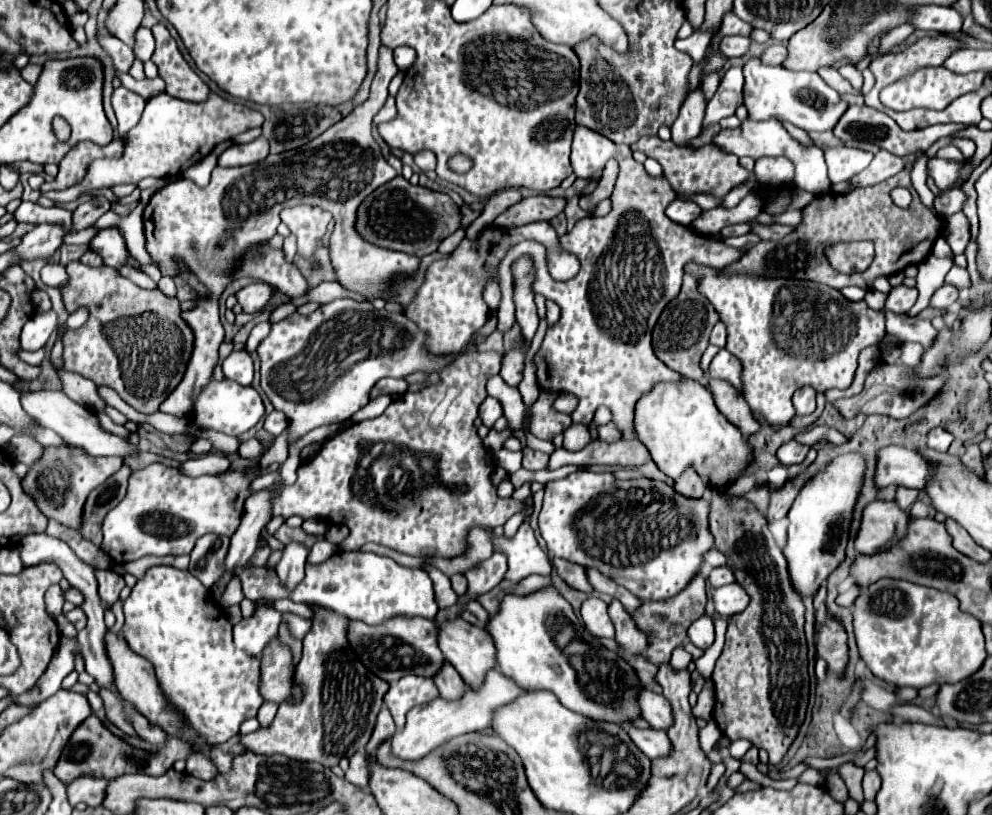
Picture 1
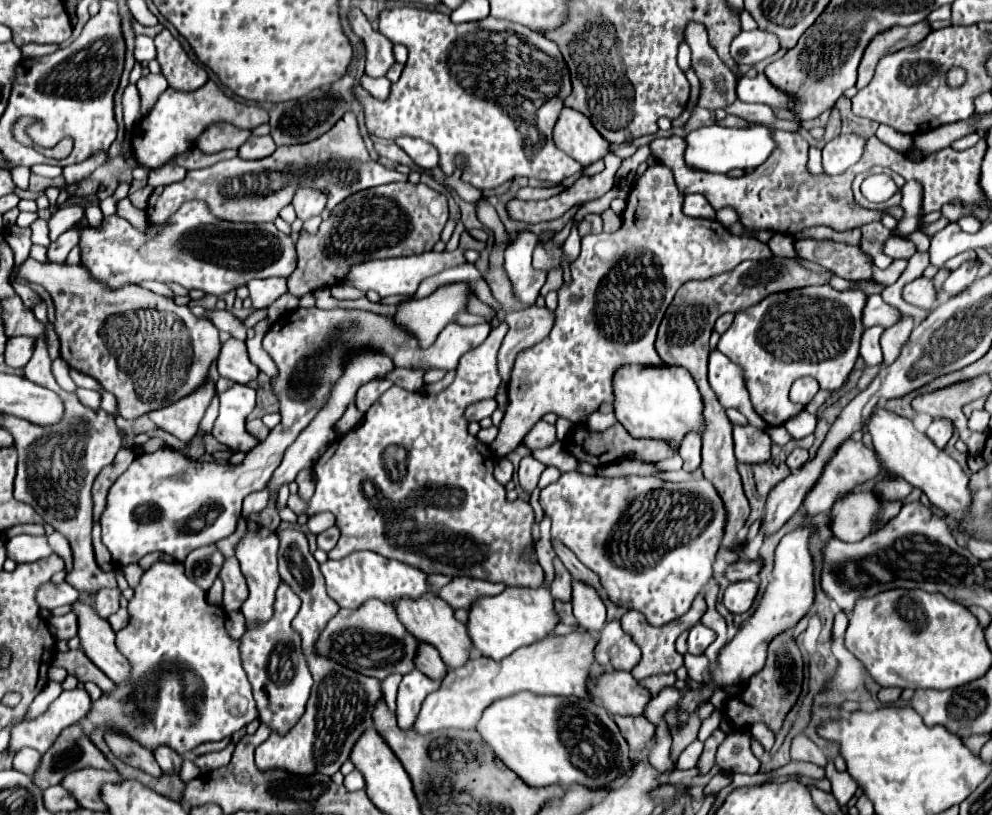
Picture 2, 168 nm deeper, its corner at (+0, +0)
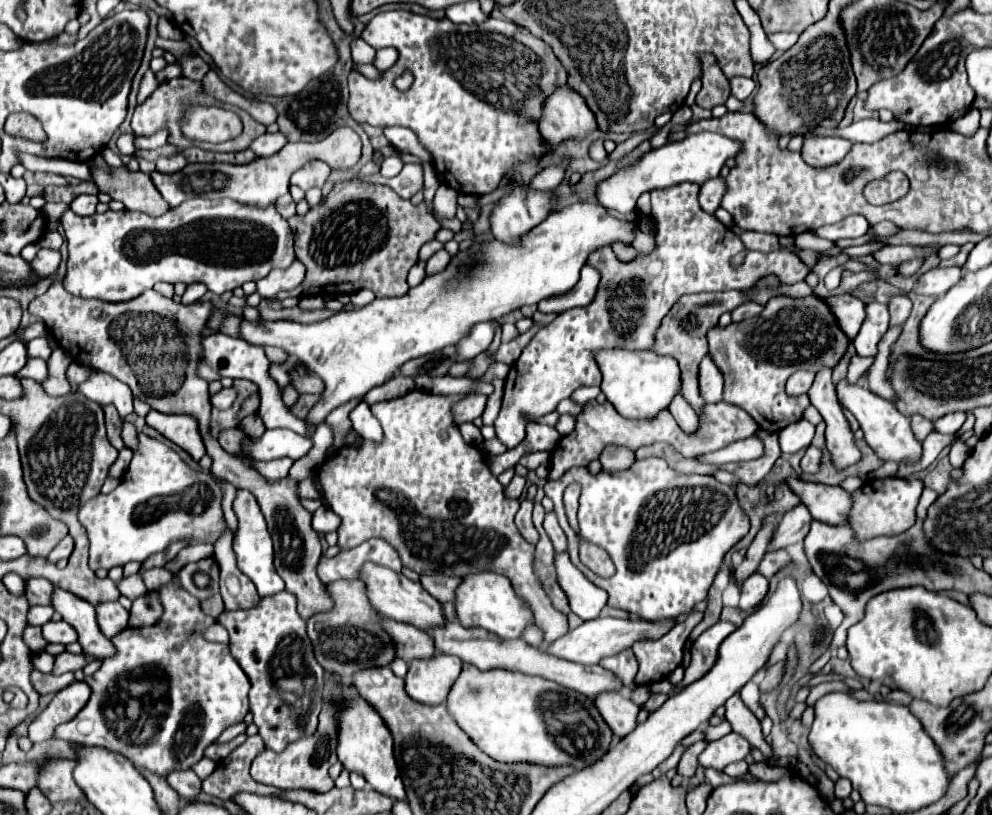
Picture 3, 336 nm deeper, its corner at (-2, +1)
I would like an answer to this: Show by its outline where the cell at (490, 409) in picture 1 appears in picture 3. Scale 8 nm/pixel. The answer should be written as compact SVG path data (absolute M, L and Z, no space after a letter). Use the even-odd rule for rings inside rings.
M473 394L463 398L461 402L457 402L453 406L453 414L455 414L455 422L463 424L463 422L473 422L475 418L479 418L483 414L487 406L487 396L483 394Z

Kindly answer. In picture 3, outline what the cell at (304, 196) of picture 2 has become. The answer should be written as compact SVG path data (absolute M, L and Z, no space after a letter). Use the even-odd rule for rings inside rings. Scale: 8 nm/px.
M313 160L307 166L303 166L301 170L297 170L291 176L291 184L299 186L301 190L309 190L309 188L323 188L323 184L327 182L331 174L331 168L325 162Z

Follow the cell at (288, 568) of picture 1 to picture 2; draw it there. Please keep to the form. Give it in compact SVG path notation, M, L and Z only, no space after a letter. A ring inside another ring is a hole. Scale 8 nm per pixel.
M281 583L275 595L273 617L259 625L247 625L243 637L239 639L241 661L253 687L259 721L265 723L271 731L277 731L279 735L285 735L301 719L313 687L313 677L301 649L301 637L291 627L291 621L297 611L299 597L291 591L289 585Z

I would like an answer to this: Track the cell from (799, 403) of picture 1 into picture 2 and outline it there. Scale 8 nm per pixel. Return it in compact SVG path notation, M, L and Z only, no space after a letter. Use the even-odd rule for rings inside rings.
M801 377L801 379L797 379L797 381L793 383L791 393L789 393L789 399L791 399L793 403L803 403L803 405L807 405L807 403L815 397L817 391L819 391L819 385L817 385L817 381L815 381L813 377Z

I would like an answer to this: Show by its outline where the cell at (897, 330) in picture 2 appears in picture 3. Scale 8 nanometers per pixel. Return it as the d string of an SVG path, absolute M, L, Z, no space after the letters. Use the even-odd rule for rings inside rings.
M895 296L889 302L889 314L891 314L891 326L901 326L909 314L911 314L911 300L907 296Z

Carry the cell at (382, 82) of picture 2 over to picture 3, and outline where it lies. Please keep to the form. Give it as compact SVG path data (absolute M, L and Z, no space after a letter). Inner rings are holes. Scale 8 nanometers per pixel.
M361 38L353 40L351 52L353 52L353 62L355 64L373 64L373 60L375 60L375 50Z

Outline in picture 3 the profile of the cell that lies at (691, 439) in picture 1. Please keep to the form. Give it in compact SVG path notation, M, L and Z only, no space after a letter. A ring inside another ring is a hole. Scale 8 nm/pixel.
M613 348L613 350L597 352L595 358L603 374L601 390L623 418L655 418L659 410L667 410L671 400L683 392L681 370L675 358L671 356Z

